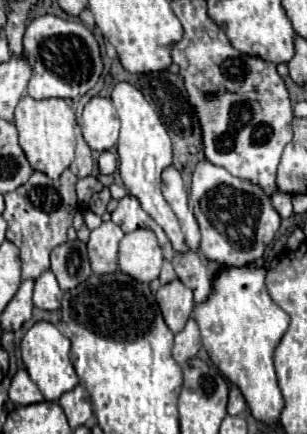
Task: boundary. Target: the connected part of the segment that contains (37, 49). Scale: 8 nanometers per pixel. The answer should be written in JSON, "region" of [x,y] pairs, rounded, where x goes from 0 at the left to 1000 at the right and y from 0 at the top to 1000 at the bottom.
{"region":[[[186,37],[114,41],[75,83],[75,129],[101,152],[88,217],[114,230],[153,226],[257,226],[290,212],[336,161],[322,101],[264,51],[225,51]]]}

